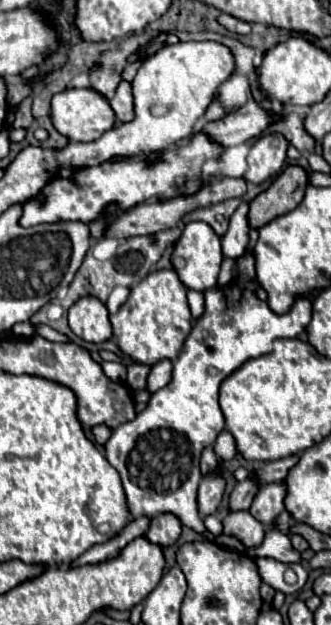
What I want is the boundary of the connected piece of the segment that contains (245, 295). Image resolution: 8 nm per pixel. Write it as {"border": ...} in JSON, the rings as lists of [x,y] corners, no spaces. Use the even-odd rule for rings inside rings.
{"border":[[[244,254],[236,260],[236,278],[226,284],[224,288],[210,288],[204,292],[206,298],[206,312],[204,316],[194,324],[184,350],[180,356],[174,360],[172,368],[172,380],[160,388],[158,392],[152,394],[148,408],[140,412],[132,422],[120,424],[110,440],[104,444],[104,454],[106,460],[120,472],[122,476],[122,486],[124,494],[128,500],[128,514],[130,518],[138,516],[156,516],[162,512],[170,512],[178,516],[178,520],[208,536],[208,540],[214,540],[212,534],[206,532],[202,518],[198,514],[198,504],[196,504],[196,490],[200,484],[200,452],[204,446],[212,446],[214,440],[218,438],[218,432],[224,430],[224,416],[218,404],[218,388],[224,378],[228,378],[232,372],[236,372],[246,360],[258,358],[262,354],[268,354],[274,348],[274,340],[278,338],[296,338],[306,330],[312,318],[312,302],[308,298],[296,300],[296,304],[290,308],[290,312],[278,316],[274,314],[266,302],[258,300],[256,296],[256,272],[254,272],[254,258],[252,254]]]}

